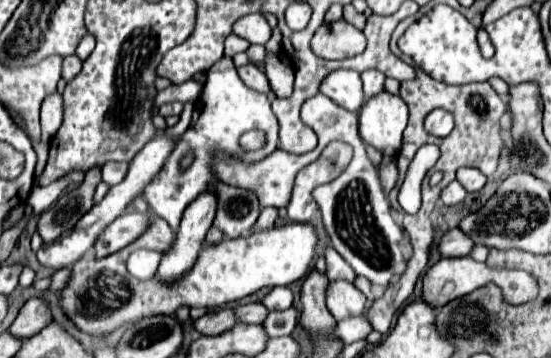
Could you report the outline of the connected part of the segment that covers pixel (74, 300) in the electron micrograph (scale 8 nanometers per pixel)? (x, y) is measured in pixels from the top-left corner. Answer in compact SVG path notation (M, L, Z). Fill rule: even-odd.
M157 215L149 229L133 241L129 247L95 259L93 253L83 255L71 267L69 281L59 295L59 305L63 313L73 321L83 333L103 339L125 323L135 323L143 317L153 315L171 315L179 307L221 307L231 301L239 301L261 287L291 285L309 273L311 259L315 255L317 233L313 225L307 223L289 223L283 227L273 227L267 231L251 233L249 237L221 239L213 245L203 245L197 263L177 281L163 283L157 277L147 281L135 279L125 263L135 249L151 249L157 253L167 253L175 243L175 231Z

